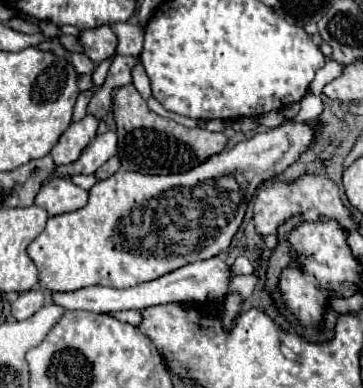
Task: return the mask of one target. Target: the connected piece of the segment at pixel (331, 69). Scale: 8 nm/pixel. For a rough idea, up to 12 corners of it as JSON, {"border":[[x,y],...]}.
{"border":[[338,61],[328,63],[310,83],[312,93],[320,95],[326,83],[344,71]]}

